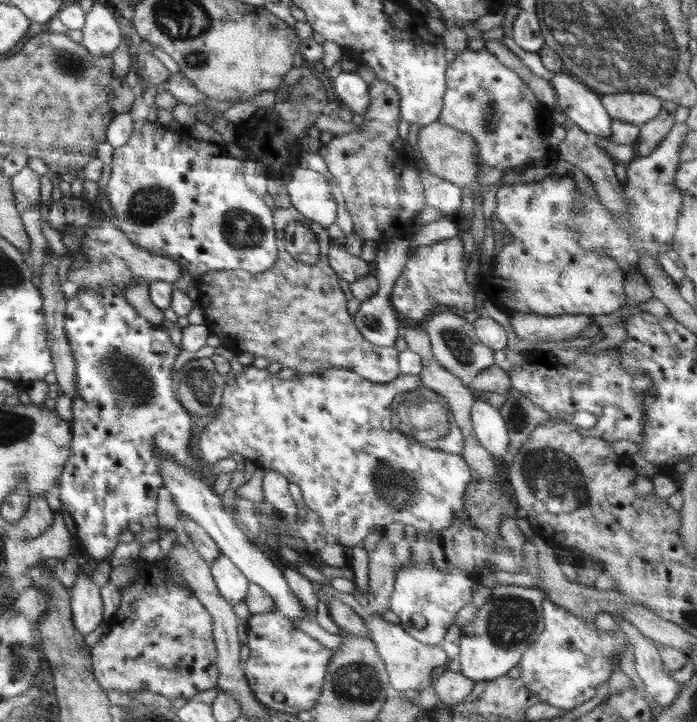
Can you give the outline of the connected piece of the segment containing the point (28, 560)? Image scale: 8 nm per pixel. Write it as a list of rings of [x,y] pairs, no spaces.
[[[60,513],[55,516],[54,525],[36,539],[20,540],[18,543],[4,537],[6,568],[3,576],[13,580],[26,575],[29,566],[41,560],[67,557],[72,554],[72,537]]]

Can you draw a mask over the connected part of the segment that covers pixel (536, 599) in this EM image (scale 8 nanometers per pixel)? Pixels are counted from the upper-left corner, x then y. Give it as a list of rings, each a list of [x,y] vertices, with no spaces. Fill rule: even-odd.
[[[496,585],[474,620],[461,626],[460,673],[473,681],[489,681],[507,675],[520,662],[526,649],[543,631],[542,603],[545,594],[536,587]]]

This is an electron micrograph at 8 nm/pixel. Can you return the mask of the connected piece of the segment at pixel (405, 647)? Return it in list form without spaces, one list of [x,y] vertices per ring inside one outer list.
[[[333,588],[333,598],[340,599],[342,603],[349,605],[362,618],[366,627],[369,628],[371,639],[376,645],[378,656],[384,662],[389,684],[398,692],[403,694],[406,690],[421,691],[432,686],[434,677],[432,676],[434,669],[447,665],[450,661],[441,644],[429,645],[415,639],[406,629],[399,623],[395,624],[382,619],[379,614],[372,613],[369,606],[362,606],[353,596],[353,594],[344,594]]]

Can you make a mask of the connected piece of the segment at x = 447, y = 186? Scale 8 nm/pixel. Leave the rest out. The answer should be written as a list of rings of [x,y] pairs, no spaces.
[[[417,167],[417,171],[421,176],[420,184],[424,188],[425,201],[428,206],[437,208],[443,213],[454,213],[459,210],[462,204],[462,191],[456,184],[447,182],[426,169],[422,171],[420,167]]]

